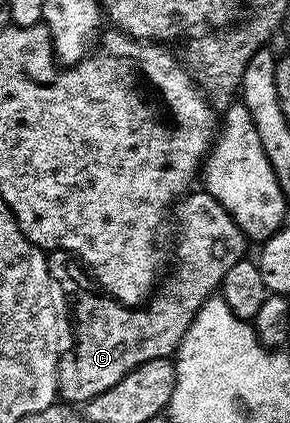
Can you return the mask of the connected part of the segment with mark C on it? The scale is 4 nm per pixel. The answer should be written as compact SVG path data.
M194 190L181 197L173 205L172 220L173 216L182 227L178 249L174 252L178 261L170 277L157 285L145 306L128 308L101 291L82 292L92 284L91 277L81 267L74 268L75 261L70 253L57 250L49 253L48 270L52 278L63 292L78 292L72 296L72 343L58 364L58 396L63 401L75 406L85 405L87 400L104 394L104 390L112 390L120 378L144 362L161 356L173 357L200 306L221 289L224 274L247 255L245 233L228 210L205 190Z

